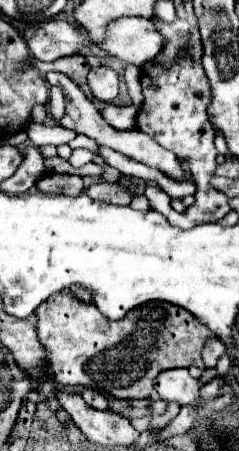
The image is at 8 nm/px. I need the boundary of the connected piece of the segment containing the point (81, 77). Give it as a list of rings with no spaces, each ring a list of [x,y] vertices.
[[[75,54],[75,56],[67,56],[67,58],[57,58],[53,62],[37,62],[33,60],[31,62],[41,74],[47,74],[47,72],[63,72],[67,74],[75,84],[83,86],[87,82],[87,74],[89,74],[89,66],[85,62],[85,58],[81,54]]]

